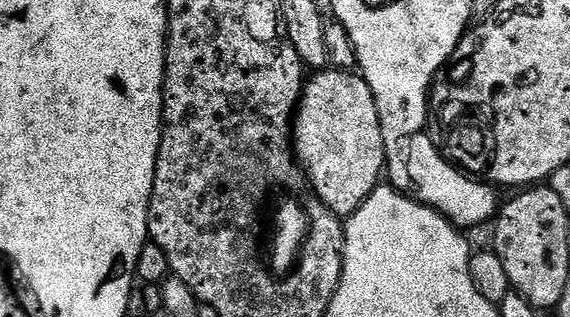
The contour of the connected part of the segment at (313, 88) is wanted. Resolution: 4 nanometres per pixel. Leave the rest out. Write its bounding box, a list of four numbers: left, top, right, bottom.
[292,69,386,217]

